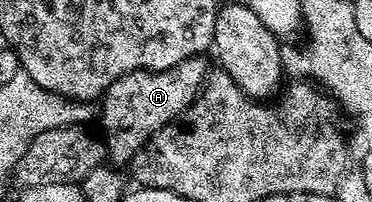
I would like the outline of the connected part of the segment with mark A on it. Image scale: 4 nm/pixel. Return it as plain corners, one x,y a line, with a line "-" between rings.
204,56
192,57
162,73
128,73
111,83
104,97
100,98
99,106
101,129
105,132
104,152
114,166
128,166
154,133
177,120
192,105
205,84
205,60

